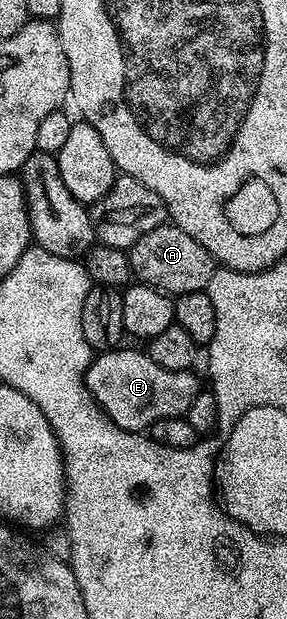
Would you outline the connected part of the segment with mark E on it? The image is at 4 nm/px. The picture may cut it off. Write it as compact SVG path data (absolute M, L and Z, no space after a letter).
M123 350L96 354L87 367L85 386L96 406L118 427L136 433L146 432L165 417L186 416L189 405L201 390L196 372L161 369L146 350Z

